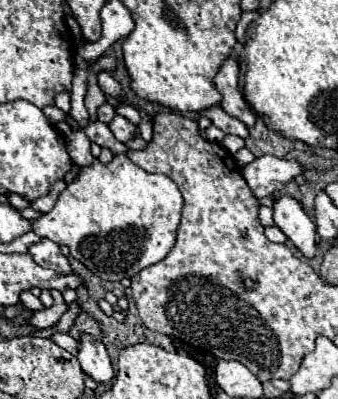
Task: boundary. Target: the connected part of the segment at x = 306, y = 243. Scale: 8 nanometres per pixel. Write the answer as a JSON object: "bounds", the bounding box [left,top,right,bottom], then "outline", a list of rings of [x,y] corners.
{"bounds":[273,196,317,258],"outline":[[[281,196],[273,204],[273,216],[275,216],[275,226],[279,226],[283,230],[283,234],[307,258],[313,258],[315,250],[317,250],[315,222],[305,212],[305,208],[301,206],[301,202],[297,202],[291,196]]]}

